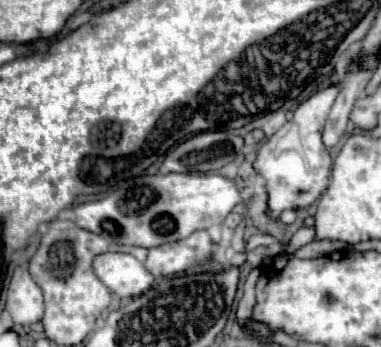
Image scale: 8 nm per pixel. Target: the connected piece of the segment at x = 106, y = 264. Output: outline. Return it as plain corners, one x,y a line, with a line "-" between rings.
99,254
93,260
93,268
97,278
119,298
141,296
153,284
153,276
145,270
143,262
131,254

